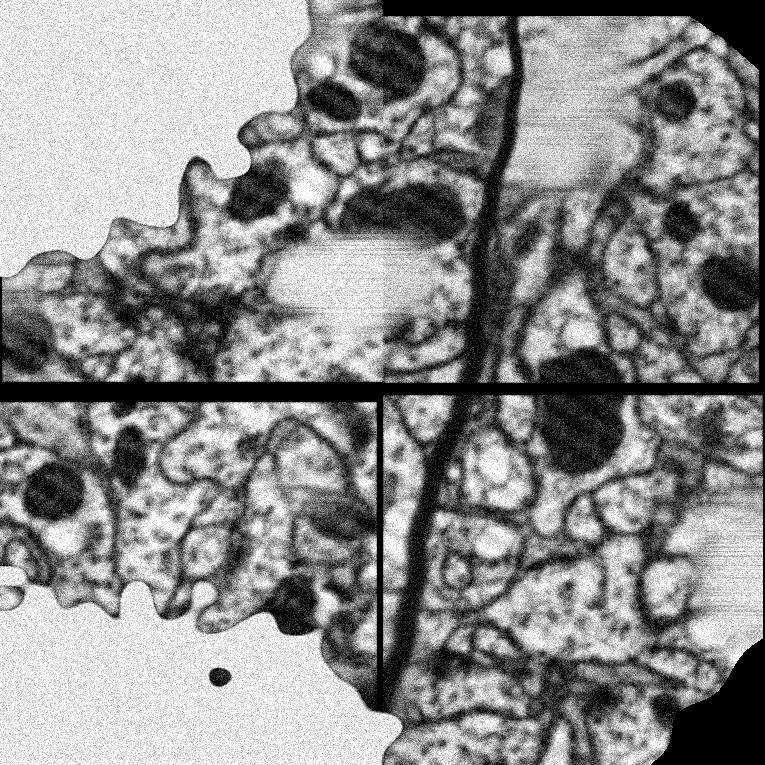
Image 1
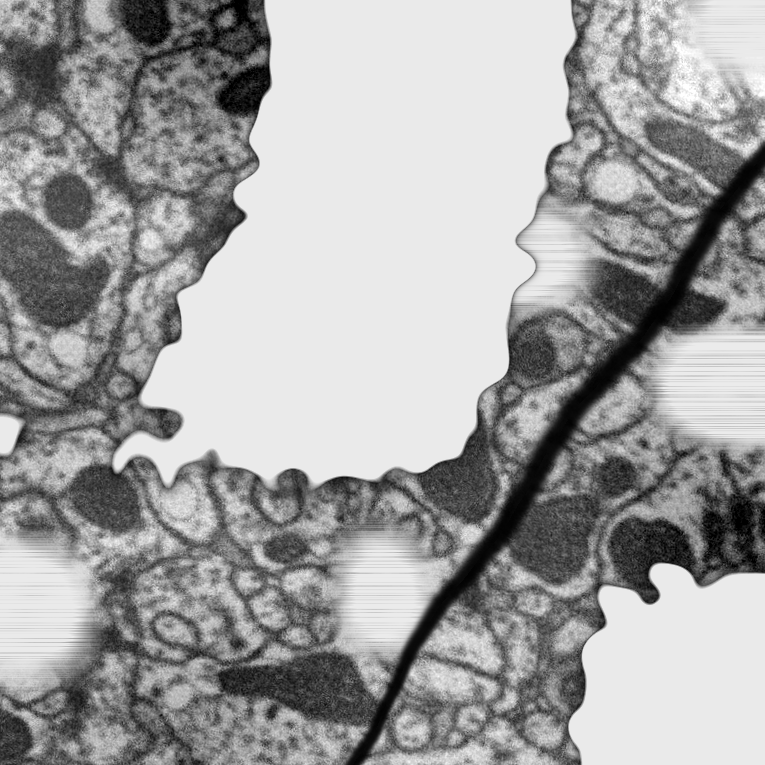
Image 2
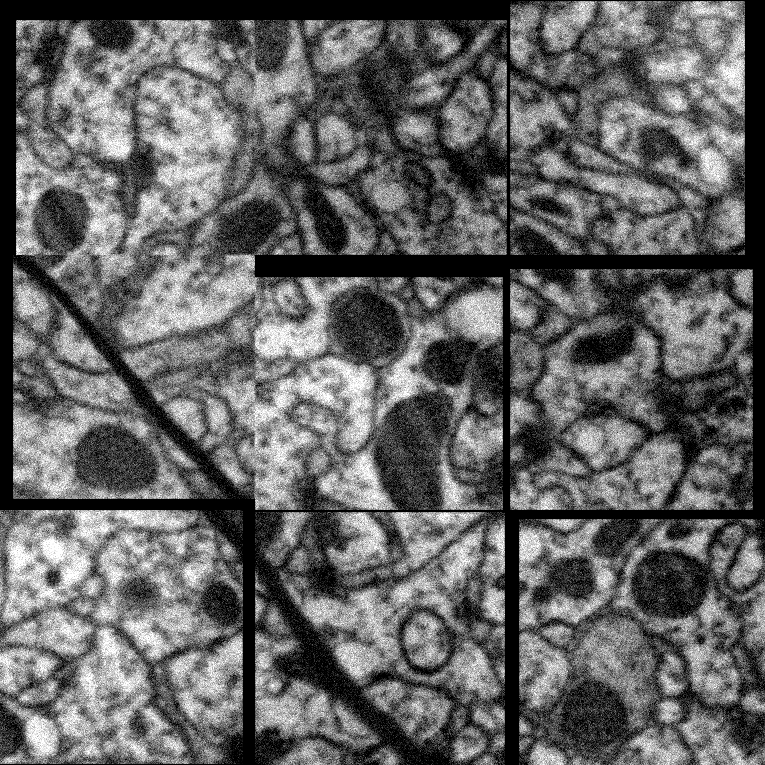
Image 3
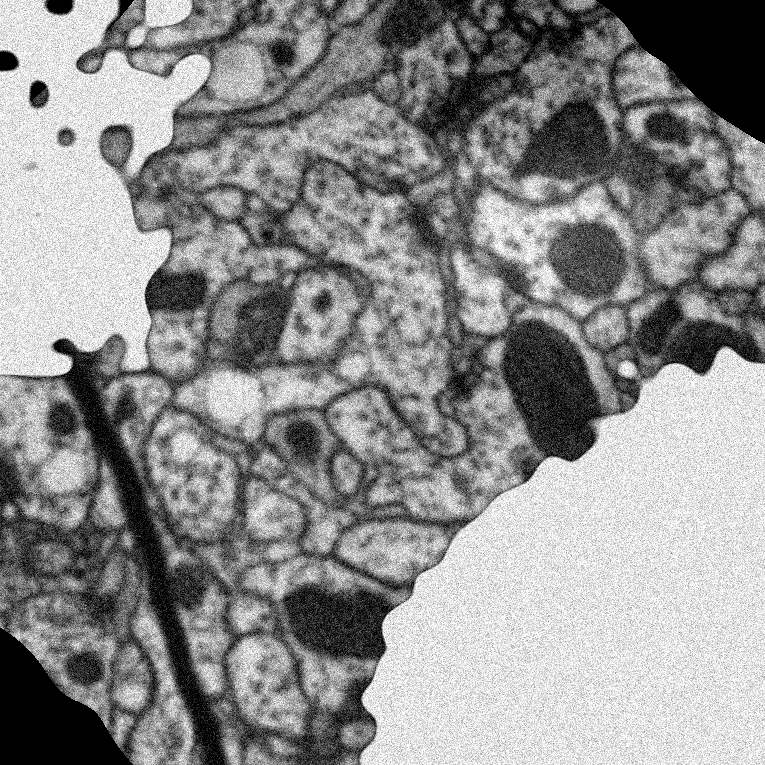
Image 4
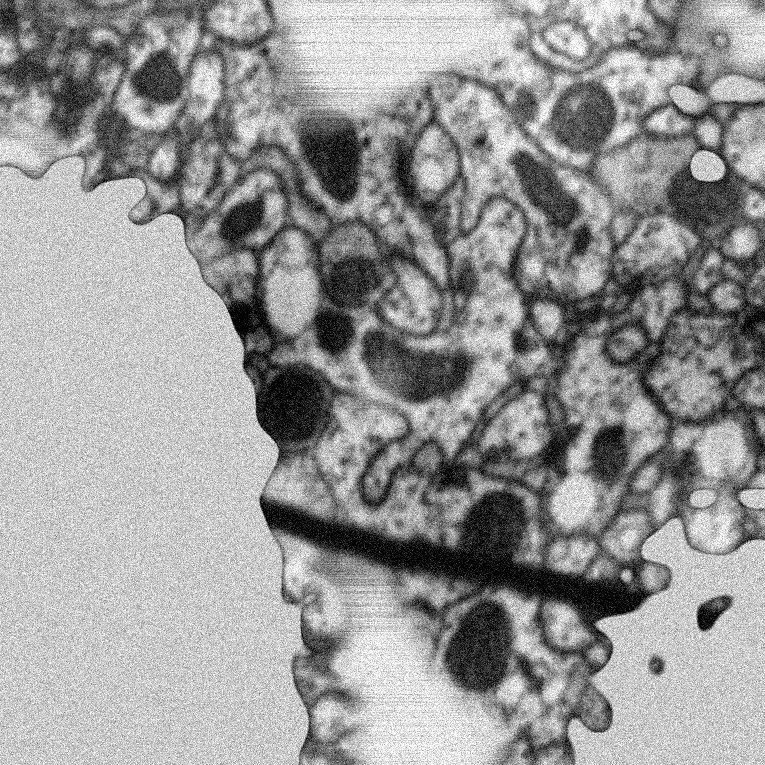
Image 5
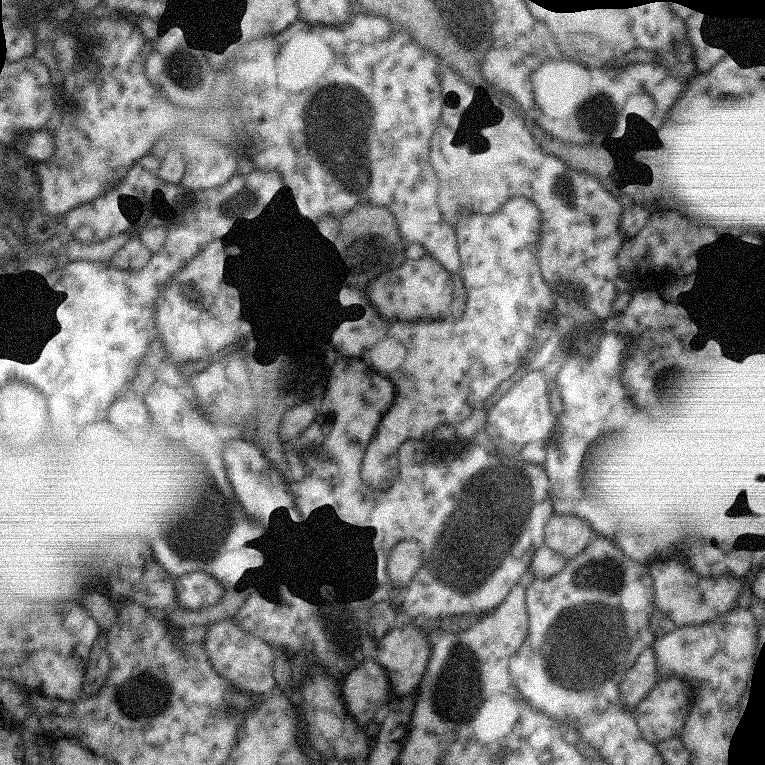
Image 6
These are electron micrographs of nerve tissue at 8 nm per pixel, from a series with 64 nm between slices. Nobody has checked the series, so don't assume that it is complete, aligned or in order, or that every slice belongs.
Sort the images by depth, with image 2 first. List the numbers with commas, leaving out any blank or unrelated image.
2, 3, 5, 1, 6, 4

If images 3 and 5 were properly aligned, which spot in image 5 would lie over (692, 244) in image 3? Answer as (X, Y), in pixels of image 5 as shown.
(259, 51)

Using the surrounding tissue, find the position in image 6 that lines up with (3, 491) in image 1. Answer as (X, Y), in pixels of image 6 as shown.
(639, 88)

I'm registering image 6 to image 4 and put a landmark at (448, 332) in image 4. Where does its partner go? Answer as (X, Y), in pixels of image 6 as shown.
(470, 410)

